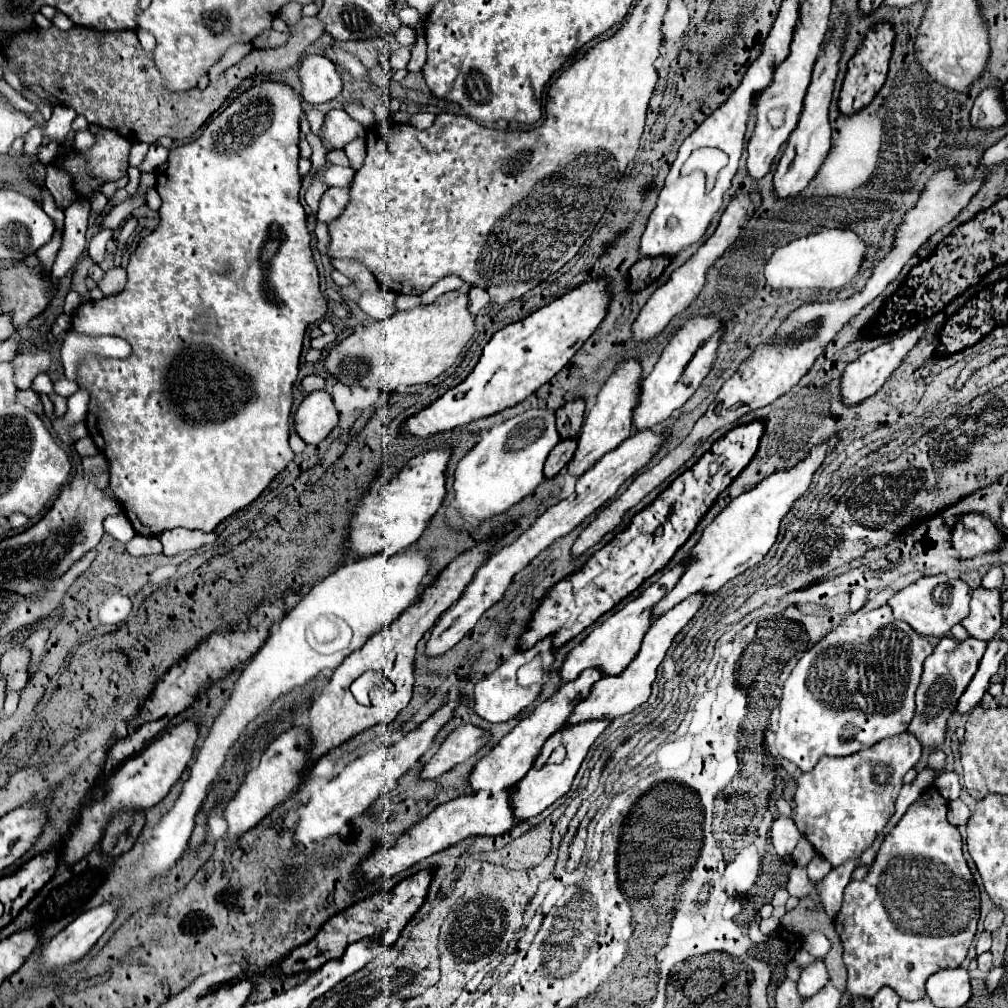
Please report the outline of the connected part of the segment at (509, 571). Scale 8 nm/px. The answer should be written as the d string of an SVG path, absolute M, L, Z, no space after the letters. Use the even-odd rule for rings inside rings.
M644 429L644 431L638 431L634 435L630 435L622 445L618 445L618 449L612 449L610 453L606 453L602 457L602 461L598 461L594 467L590 467L576 483L576 489L574 493L552 505L550 509L546 509L544 515L540 515L536 519L536 523L526 529L516 541L512 541L510 545L502 547L500 551L496 551L474 575L474 579L470 581L470 585L466 587L466 591L462 593L462 597L450 607L446 609L440 619L436 621L436 625L432 627L430 635L428 635L428 641L426 641L426 647L424 647L424 655L426 657L440 657L444 655L446 651L450 651L456 643L462 641L462 637L474 629L474 625L478 623L478 619L494 605L502 599L504 591L508 589L512 577L522 571L542 549L546 549L554 539L560 539L564 535L568 535L574 527L578 527L590 513L594 513L602 503L606 503L610 497L616 495L618 487L630 477L634 475L634 471L638 471L640 467L644 467L652 457L654 453L660 449L662 441L666 439L666 431L664 433L658 433L654 435L650 429Z

